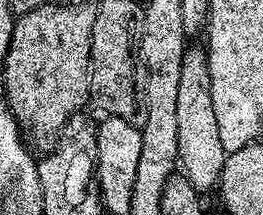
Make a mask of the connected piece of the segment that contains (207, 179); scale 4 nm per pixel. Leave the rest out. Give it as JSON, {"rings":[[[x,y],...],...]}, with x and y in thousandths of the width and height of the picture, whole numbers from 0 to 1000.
{"rings":[[[711,219],[684,316],[684,381],[669,465],[677,591],[673,707],[688,795],[707,814],[757,902],[787,902],[833,860],[837,809],[863,707],[837,651],[837,605],[810,507],[802,344],[787,307],[787,237],[768,219]]]}

